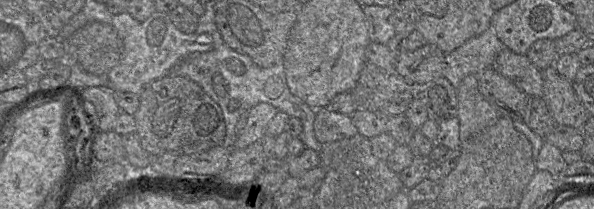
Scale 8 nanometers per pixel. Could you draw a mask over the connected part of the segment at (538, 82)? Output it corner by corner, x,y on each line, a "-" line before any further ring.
503,47
495,57
492,68
529,97
542,97
542,70
534,66
526,55

